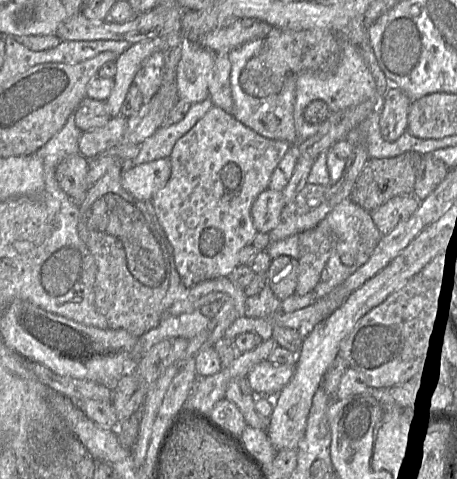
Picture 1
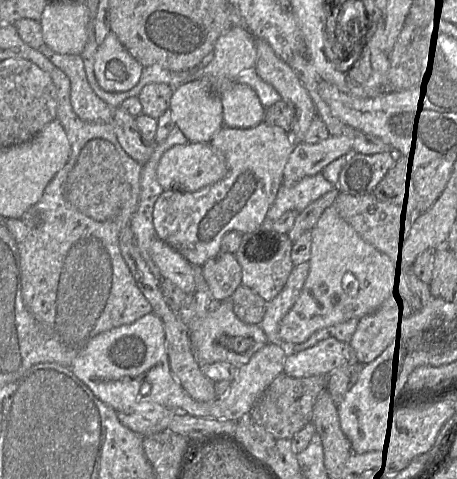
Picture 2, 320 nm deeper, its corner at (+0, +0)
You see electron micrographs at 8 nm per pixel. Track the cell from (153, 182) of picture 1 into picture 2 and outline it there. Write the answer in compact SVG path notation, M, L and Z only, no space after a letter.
M188 142L165 151L158 162L156 173L158 182L164 190L198 191L221 180L227 173L227 164L210 142Z

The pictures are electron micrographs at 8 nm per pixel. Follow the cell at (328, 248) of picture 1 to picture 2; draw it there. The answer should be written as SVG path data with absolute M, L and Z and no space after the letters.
M322 175L303 178L291 187L281 186L266 215L265 222L275 222L287 211L302 212L310 203L333 189L333 185Z

